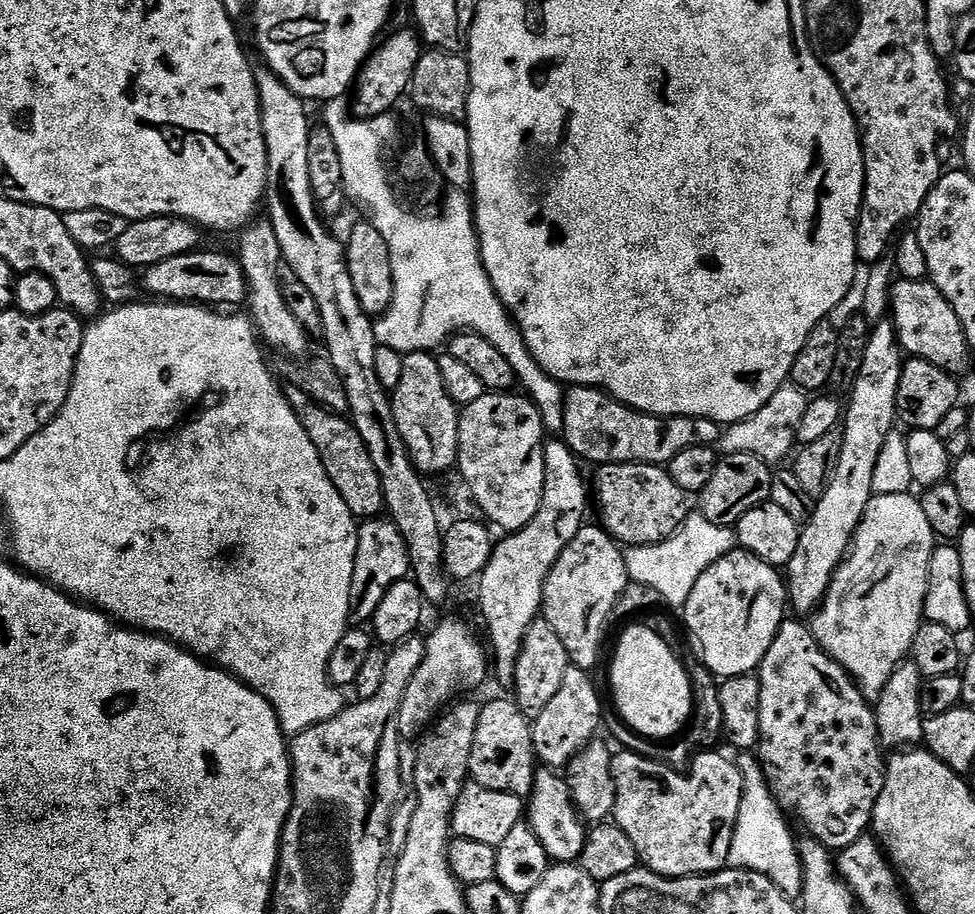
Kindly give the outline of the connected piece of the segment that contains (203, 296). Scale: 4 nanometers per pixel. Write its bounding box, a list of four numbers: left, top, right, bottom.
[142,250,248,306]

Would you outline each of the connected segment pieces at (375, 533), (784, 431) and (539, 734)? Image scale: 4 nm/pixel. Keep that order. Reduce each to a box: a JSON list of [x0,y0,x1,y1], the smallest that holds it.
[[348,518,412,626],[718,386,810,466],[531,666,600,770]]

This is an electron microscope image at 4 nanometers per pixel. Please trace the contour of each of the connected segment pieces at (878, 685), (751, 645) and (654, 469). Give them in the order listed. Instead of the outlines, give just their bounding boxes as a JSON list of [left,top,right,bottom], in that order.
[[810,491,938,698],[682,550,788,678],[594,464,689,546]]

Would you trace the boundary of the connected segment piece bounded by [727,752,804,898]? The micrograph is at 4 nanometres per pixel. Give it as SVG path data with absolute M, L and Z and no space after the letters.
M740 752L735 762L742 774L742 806L738 806L738 822L730 842L727 867L766 874L778 890L787 896L799 897L804 891L804 867L797 837L792 837L792 828L788 825L789 817L774 798L759 759L752 752Z

